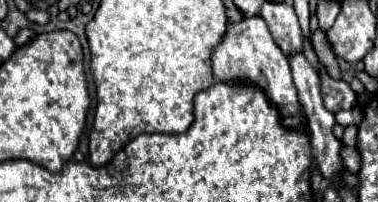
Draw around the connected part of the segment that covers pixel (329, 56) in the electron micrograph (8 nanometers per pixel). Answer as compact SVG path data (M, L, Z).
M316 29L314 35L312 35L312 41L314 41L314 49L320 57L320 61L328 67L328 74L332 79L340 81L342 79L342 71L338 64L338 59L334 53L332 53L332 47L326 39L326 33L322 29Z

